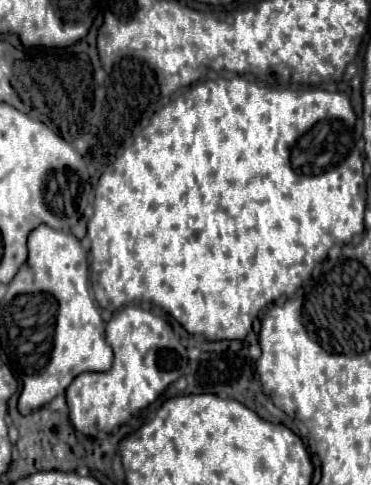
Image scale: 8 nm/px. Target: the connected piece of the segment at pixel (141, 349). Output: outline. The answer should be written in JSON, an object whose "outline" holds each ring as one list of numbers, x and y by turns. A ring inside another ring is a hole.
{"outline":[[128,305,120,309,106,325,106,341,114,351,112,369,106,373,82,373,66,389,72,427,86,437,112,433,116,427,128,423,134,413,144,411,176,383,188,367,186,349,170,323,140,307]]}

